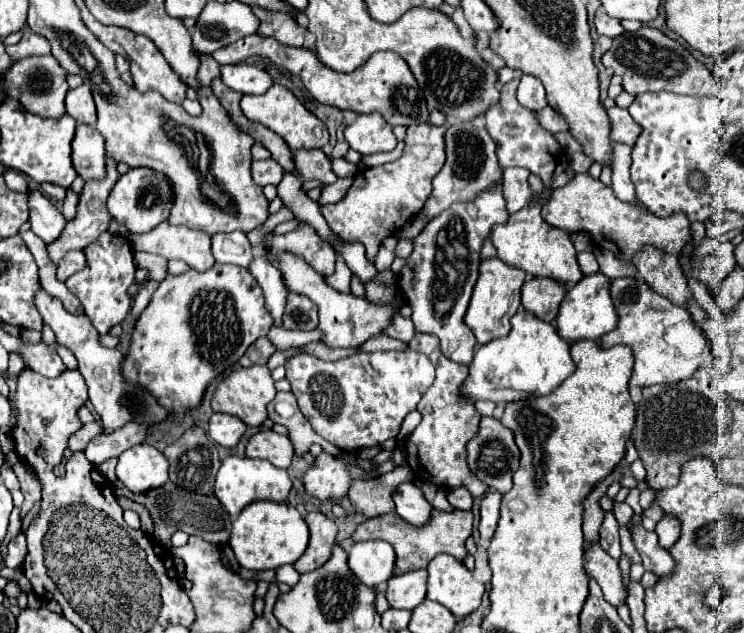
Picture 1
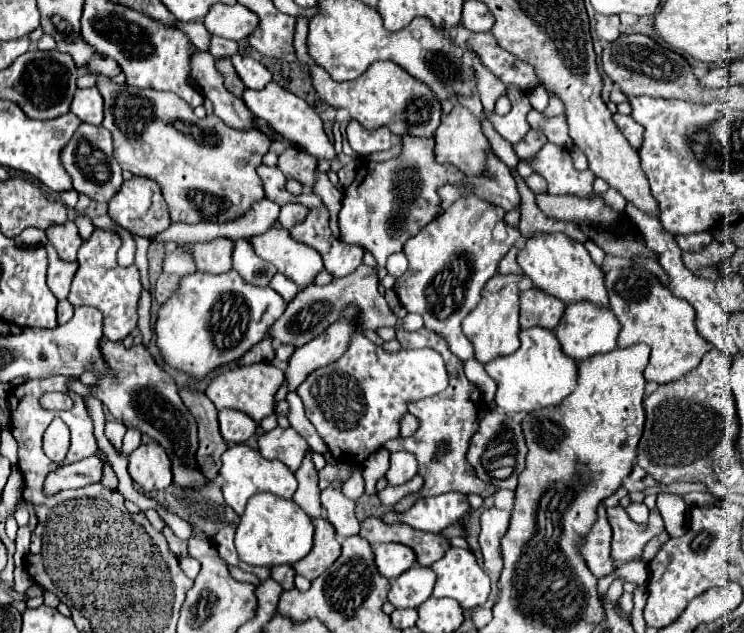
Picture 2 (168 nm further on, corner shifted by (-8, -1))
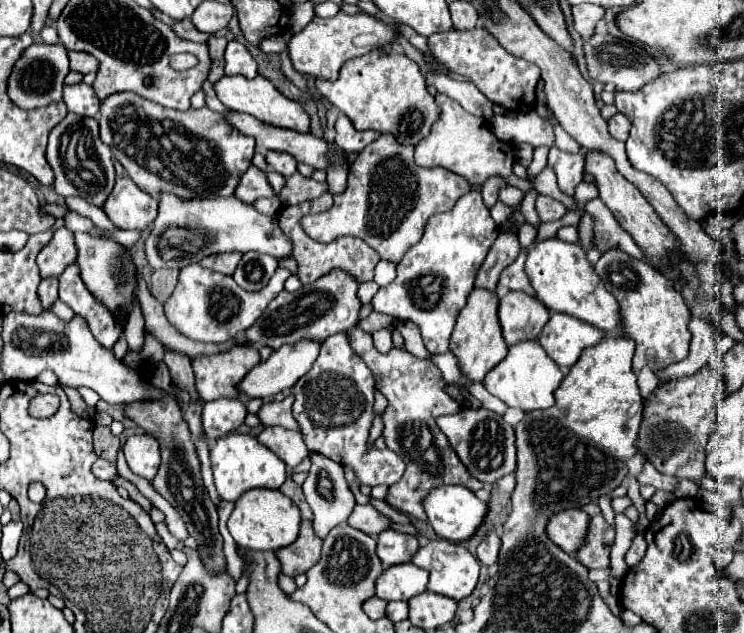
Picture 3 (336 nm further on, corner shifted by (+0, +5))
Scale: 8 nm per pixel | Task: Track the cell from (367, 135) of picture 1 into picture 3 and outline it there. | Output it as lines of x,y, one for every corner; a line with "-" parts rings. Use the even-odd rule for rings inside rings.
344,114
338,116
334,128
336,128
336,144
346,152
360,152
376,138
376,132
372,130
364,130
364,132
356,130

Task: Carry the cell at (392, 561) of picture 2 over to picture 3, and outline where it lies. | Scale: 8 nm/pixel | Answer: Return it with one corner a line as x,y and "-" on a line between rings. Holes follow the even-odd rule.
386,530
378,536
378,558
382,560
384,568
408,562
416,550
420,548
418,538
412,534
404,534
398,530

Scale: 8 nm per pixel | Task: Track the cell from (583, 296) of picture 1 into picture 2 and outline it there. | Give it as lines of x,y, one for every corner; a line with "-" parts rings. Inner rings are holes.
576,302
576,304
566,306
566,312
564,312
564,316
562,316
560,324
558,324
556,338
560,340
562,350
570,358
580,362
580,360
586,360
588,356
614,350
616,340
618,340
618,332
620,332
620,322
616,320
614,312
610,312
610,308
602,308
600,304

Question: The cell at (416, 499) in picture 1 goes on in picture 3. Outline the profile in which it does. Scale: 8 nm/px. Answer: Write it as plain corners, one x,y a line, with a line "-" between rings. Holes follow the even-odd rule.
440,486
434,488
428,498
424,500
424,508
430,520
430,526
434,528
434,532
450,542
466,542
474,536
474,532
478,530
478,526
484,522
486,514
488,514
488,504
478,500
474,496
474,492
470,492
464,486

